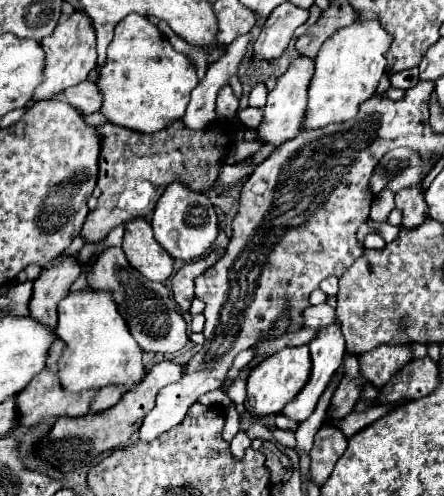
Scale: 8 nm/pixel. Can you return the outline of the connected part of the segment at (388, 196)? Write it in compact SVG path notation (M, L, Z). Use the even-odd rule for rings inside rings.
M390 190L380 192L374 202L372 202L372 212L370 212L370 220L374 222L388 222L390 212L396 208L394 204L394 194Z

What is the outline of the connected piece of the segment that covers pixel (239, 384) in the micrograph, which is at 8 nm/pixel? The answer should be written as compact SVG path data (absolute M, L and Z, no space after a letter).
M270 354L254 356L254 360L252 360L250 364L246 364L246 366L238 372L238 376L224 388L226 396L228 396L232 402L236 402L236 404L242 404L242 402L244 402L244 398L246 398L246 380L248 380L248 374L250 374L260 362L264 362L268 356L270 356Z

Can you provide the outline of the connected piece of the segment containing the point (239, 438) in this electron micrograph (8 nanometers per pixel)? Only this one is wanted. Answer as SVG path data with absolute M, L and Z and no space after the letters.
M239 431L234 440L230 442L230 450L232 450L232 456L234 460L242 460L242 452L246 452L246 448L250 446L250 438L245 432Z

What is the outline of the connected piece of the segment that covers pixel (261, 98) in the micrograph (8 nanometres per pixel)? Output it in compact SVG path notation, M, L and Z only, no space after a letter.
M258 84L254 86L254 90L250 92L250 106L254 108L264 108L266 104L266 86L264 84Z

